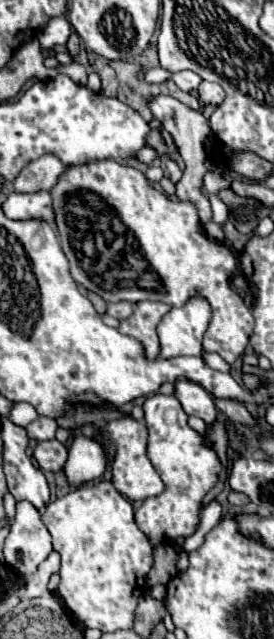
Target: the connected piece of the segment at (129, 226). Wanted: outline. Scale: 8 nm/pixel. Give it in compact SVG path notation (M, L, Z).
M99 160L67 168L49 194L53 198L59 242L71 264L71 276L75 282L85 286L89 292L99 294L105 302L127 300L135 304L141 300L157 300L169 306L183 306L199 292L213 308L203 350L217 352L229 364L245 352L253 332L253 314L231 286L231 278L237 272L237 258L225 244L211 242L201 234L201 220L195 204L169 198L165 192L157 190L141 170L115 160Z

